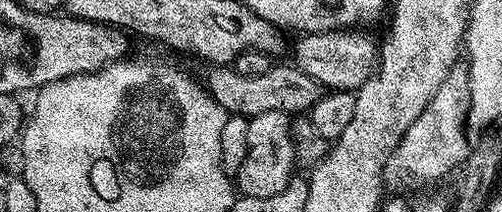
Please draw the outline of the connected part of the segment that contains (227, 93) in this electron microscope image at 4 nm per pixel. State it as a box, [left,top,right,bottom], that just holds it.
[204,64,324,120]

